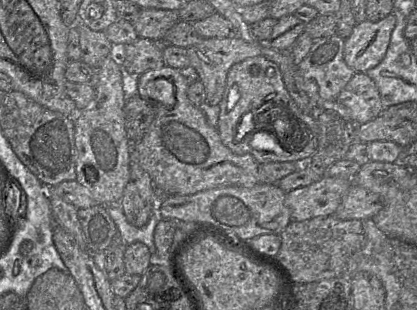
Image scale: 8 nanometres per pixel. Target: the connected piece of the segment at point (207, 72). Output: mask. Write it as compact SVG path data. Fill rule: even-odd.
M238 37L203 38L198 43L186 49L190 66L197 71L199 81L201 81L205 87L205 103L211 106L219 105L222 101L229 69L246 59L262 55L261 45L249 43Z

